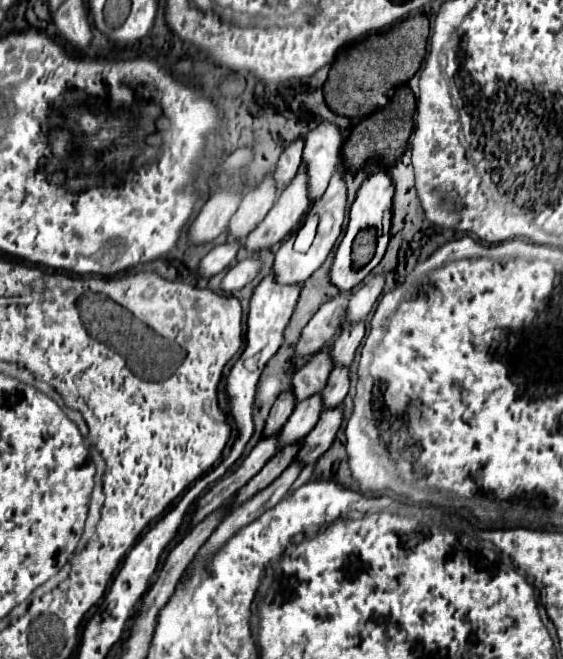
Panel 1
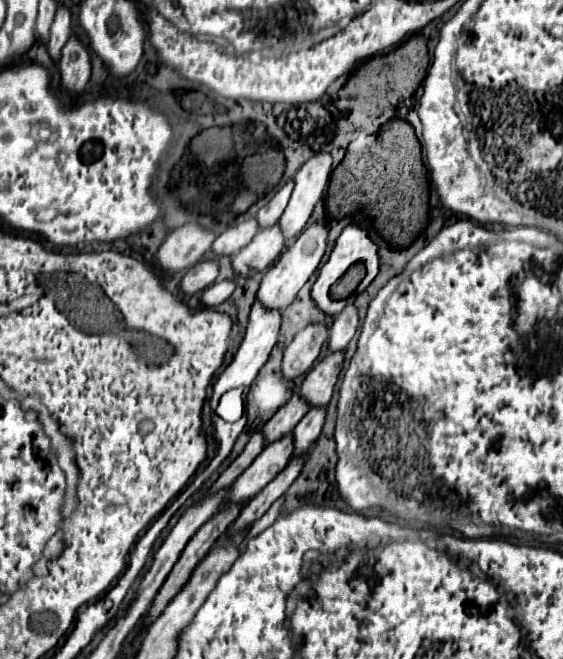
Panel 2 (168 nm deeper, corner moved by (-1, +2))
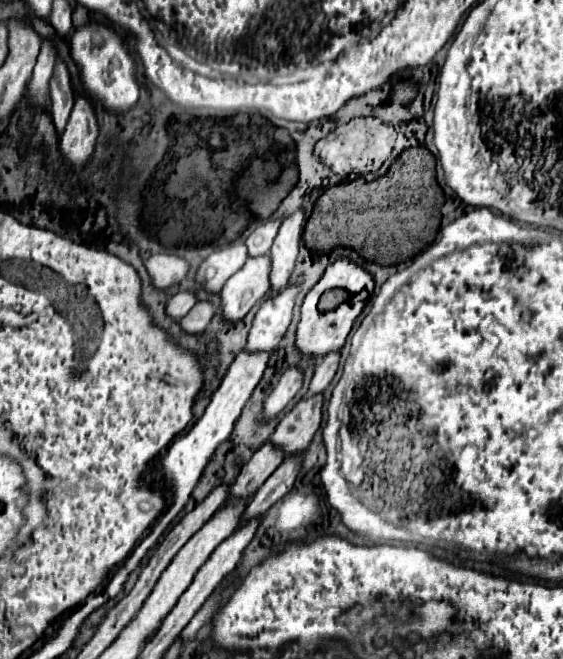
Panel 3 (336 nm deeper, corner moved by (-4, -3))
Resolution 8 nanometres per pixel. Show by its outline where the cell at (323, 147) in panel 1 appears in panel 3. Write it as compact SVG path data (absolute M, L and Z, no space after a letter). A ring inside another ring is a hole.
M296 210L290 218L286 218L278 230L278 236L270 250L270 290L278 294L290 284L290 276L294 272L300 238L304 230L304 212Z

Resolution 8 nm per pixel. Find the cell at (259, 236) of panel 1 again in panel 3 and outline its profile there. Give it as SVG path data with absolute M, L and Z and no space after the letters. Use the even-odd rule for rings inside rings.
M268 256L248 258L246 264L226 282L222 288L220 302L222 302L222 320L224 322L238 322L242 320L270 290L270 260Z

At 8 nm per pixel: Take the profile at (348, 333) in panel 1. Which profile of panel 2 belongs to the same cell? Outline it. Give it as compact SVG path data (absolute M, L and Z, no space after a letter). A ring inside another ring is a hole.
M345 349L333 351L331 355L325 355L309 371L309 375L301 383L299 391L311 405L327 405L329 403L337 377L343 369L343 359L345 359Z

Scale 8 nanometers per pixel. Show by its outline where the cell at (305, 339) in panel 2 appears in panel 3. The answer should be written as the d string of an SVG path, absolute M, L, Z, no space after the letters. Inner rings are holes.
M288 368L282 374L278 386L270 392L270 396L264 402L262 422L274 420L288 406L288 402L296 396L296 392L300 390L300 386L302 386L302 372L296 370L296 368Z

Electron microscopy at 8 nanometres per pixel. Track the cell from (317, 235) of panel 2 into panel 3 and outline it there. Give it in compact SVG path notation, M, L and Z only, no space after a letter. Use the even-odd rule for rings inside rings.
M288 286L278 296L270 296L254 316L244 352L274 352L290 320L298 286Z

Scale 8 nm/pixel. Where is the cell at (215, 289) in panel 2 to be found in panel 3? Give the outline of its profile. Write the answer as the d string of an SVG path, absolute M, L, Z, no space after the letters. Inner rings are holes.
M198 302L178 324L180 324L182 332L186 332L186 334L200 334L210 324L214 312L216 312L216 308L210 302Z

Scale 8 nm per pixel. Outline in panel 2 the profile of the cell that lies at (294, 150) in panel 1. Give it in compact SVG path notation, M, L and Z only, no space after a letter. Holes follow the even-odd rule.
M289 179L289 181L273 195L273 199L269 201L269 205L263 205L263 207L259 209L257 219L259 219L259 225L261 225L261 227L267 227L267 225L273 225L275 221L279 221L279 217L283 215L283 211L285 211L285 207L287 207L289 197L291 197L293 185L295 185L295 181Z

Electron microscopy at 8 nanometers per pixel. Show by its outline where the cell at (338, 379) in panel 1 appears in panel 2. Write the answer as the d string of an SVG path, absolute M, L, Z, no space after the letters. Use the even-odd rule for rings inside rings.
M311 407L307 411L307 415L297 423L295 427L295 453L293 455L299 455L303 453L321 433L323 429L323 423L325 423L325 407Z

